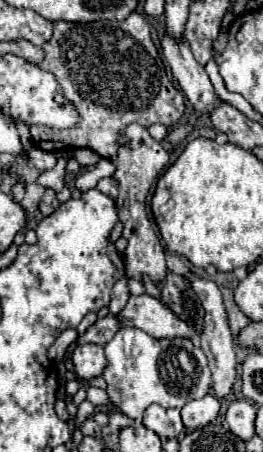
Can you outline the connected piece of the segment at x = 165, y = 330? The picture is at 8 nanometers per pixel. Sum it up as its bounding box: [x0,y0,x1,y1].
[117,295,197,339]

